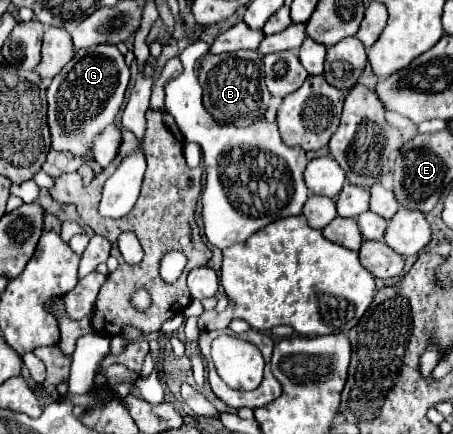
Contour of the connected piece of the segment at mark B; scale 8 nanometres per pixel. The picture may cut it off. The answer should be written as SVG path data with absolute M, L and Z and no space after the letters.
M239 50L231 54L205 54L201 58L199 82L203 88L203 104L221 124L249 126L257 118L263 118L265 108L269 106L269 90L265 86L263 58L253 50Z

